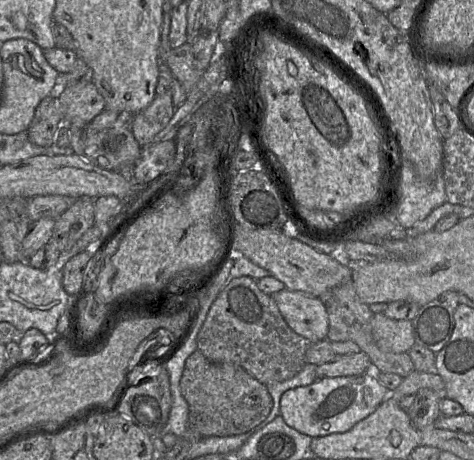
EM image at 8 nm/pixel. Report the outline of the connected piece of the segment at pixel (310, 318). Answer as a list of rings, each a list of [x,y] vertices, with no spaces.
[[[284,289],[270,295],[289,328],[312,343],[326,339],[328,315],[321,300],[311,294]]]

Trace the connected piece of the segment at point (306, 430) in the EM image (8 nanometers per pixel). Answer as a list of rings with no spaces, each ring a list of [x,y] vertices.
[[[374,372],[362,375],[321,378],[308,386],[289,389],[280,399],[280,415],[286,424],[311,438],[343,433],[372,414],[389,391]]]

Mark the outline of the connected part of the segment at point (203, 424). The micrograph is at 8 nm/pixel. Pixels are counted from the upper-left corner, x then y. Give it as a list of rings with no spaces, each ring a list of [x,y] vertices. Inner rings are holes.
[[[199,350],[185,362],[180,390],[188,405],[188,431],[187,438],[179,439],[188,442],[249,432],[268,417],[273,407],[273,399],[264,384],[237,365],[208,360]]]

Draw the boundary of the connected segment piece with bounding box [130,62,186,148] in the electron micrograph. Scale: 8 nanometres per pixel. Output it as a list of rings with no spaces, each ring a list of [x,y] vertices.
[[[161,62],[160,72],[153,101],[131,118],[131,128],[141,148],[154,142],[186,98],[180,84],[172,78],[167,66]]]

